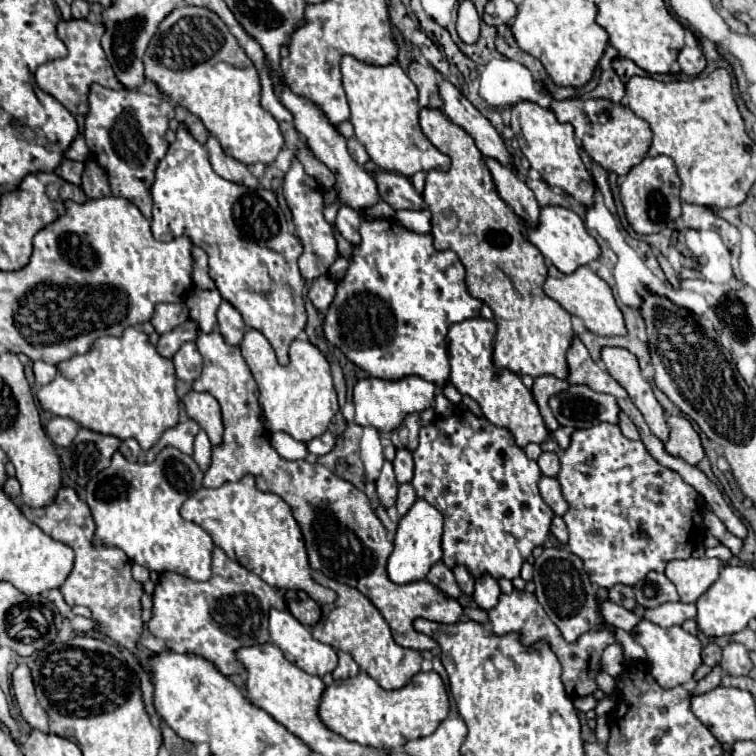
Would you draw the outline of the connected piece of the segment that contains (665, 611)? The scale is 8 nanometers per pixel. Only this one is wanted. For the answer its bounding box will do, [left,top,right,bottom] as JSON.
[645,602,695,626]

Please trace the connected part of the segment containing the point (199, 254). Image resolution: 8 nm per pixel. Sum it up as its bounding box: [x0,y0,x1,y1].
[191,248,215,290]

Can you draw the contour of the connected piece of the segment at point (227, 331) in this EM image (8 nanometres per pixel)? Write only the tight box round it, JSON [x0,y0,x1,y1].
[217,302,247,346]

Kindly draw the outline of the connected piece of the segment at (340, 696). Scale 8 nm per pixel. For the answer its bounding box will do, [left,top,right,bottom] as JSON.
[319,672,449,750]

